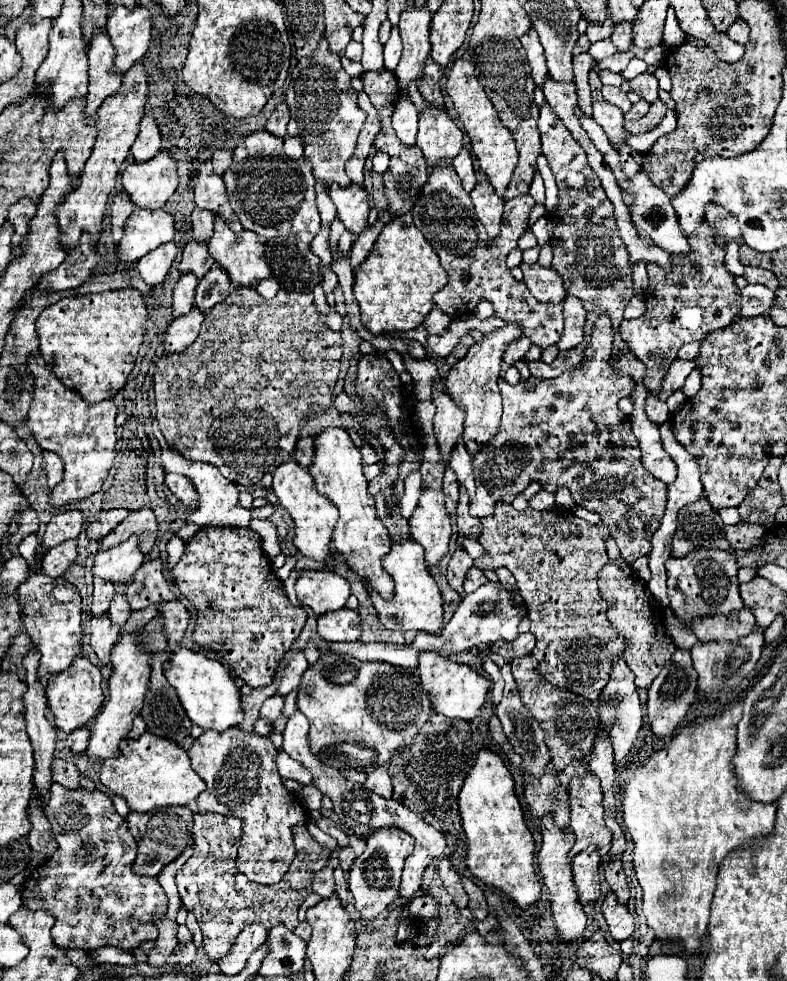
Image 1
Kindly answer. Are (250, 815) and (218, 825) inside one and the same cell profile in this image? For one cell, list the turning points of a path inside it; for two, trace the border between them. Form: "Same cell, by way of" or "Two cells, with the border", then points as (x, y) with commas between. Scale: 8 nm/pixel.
Two cells, with the border (199, 811), (235, 816), (242, 821), (243, 835), (240, 838), (240, 849), (236, 854), (236, 866), (244, 875)

